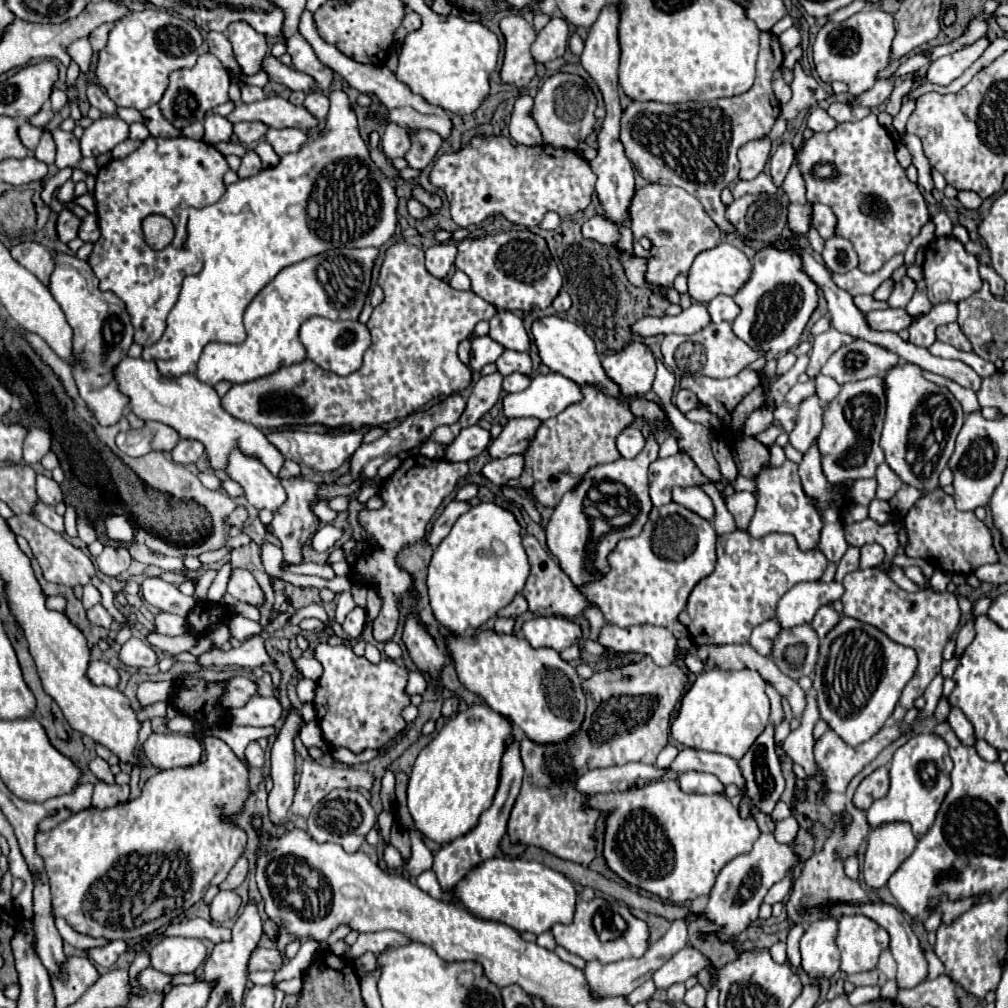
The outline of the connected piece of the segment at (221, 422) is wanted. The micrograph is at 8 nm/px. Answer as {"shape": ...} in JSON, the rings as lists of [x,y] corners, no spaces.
{"shape":[[[124,358],[120,366],[114,370],[114,378],[120,384],[120,390],[128,394],[130,404],[128,408],[142,420],[156,420],[166,426],[172,426],[180,438],[184,440],[198,440],[204,444],[210,460],[212,470],[226,470],[228,456],[232,448],[238,448],[242,454],[258,458],[276,478],[286,462],[282,452],[268,442],[266,434],[262,430],[250,430],[246,434],[246,422],[234,418],[228,414],[222,404],[216,390],[200,380],[196,376],[184,374],[180,378],[166,378],[158,372],[154,362],[146,362],[142,358]]]}

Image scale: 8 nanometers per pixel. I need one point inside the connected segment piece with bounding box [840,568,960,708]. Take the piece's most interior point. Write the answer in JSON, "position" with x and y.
{"position":[924,620]}

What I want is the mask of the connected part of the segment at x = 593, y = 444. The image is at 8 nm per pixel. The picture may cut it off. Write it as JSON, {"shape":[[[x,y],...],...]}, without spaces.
{"shape":[[[582,384],[580,390],[584,396],[580,402],[570,404],[556,418],[544,420],[538,426],[528,450],[524,452],[524,472],[518,478],[508,480],[510,488],[524,488],[542,506],[554,508],[568,490],[580,484],[592,466],[622,458],[616,448],[616,438],[636,420],[626,400],[608,396],[592,384]]]}

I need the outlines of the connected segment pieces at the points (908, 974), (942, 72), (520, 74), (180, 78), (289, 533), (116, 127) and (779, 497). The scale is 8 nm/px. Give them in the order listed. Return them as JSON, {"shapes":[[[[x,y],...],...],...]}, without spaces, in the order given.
{"shapes":[[[[872,902],[872,904],[864,904],[864,906],[828,906],[828,910],[834,914],[834,916],[840,916],[840,914],[868,914],[868,918],[872,918],[874,922],[878,922],[888,934],[890,934],[890,950],[894,954],[894,960],[898,962],[898,986],[900,988],[914,988],[918,986],[920,982],[926,980],[928,976],[928,962],[926,962],[926,956],[924,956],[924,950],[920,946],[920,940],[918,936],[912,932],[910,924],[906,922],[906,918],[902,916],[900,910],[896,910],[892,904],[882,904],[882,902]]],[[[978,38],[972,46],[964,46],[962,50],[958,50],[954,54],[934,60],[926,72],[926,82],[948,86],[952,80],[960,78],[972,62],[978,60],[978,56],[986,50],[986,46],[988,46],[988,40]]],[[[522,16],[502,18],[500,32],[506,40],[500,78],[504,84],[522,88],[536,76],[536,62],[530,54],[530,46],[536,40],[536,32],[532,24],[528,24]]],[[[206,52],[206,54],[202,54],[198,58],[198,62],[196,62],[194,68],[182,68],[182,70],[172,72],[170,84],[168,84],[162,100],[158,102],[158,106],[160,106],[162,114],[176,128],[184,128],[186,124],[204,120],[206,110],[210,110],[210,108],[214,108],[218,104],[228,102],[228,86],[230,86],[230,76],[224,70],[222,62],[214,54]]],[[[280,478],[284,490],[288,492],[288,500],[286,504],[280,508],[280,514],[274,514],[274,520],[270,524],[272,532],[276,532],[278,540],[282,542],[282,552],[284,552],[284,566],[296,566],[296,564],[302,564],[304,562],[304,556],[302,556],[302,546],[314,536],[314,532],[318,530],[320,526],[320,520],[318,516],[314,514],[312,506],[318,504],[318,490],[324,486],[320,482],[312,482],[312,480],[304,480],[304,482],[296,482],[296,478]]],[[[102,116],[84,130],[84,136],[80,140],[82,156],[90,158],[110,152],[116,144],[124,142],[126,138],[128,138],[128,124],[124,120],[120,120],[118,116]]],[[[786,460],[780,468],[764,468],[758,476],[758,490],[760,490],[760,498],[756,504],[756,512],[750,520],[748,532],[754,538],[762,538],[764,534],[770,532],[782,532],[782,534],[792,534],[796,536],[798,544],[802,550],[810,550],[812,546],[818,546],[818,538],[820,538],[820,514],[816,514],[816,504],[812,502],[812,498],[808,498],[800,486],[800,478],[798,478],[798,464]]]]}

